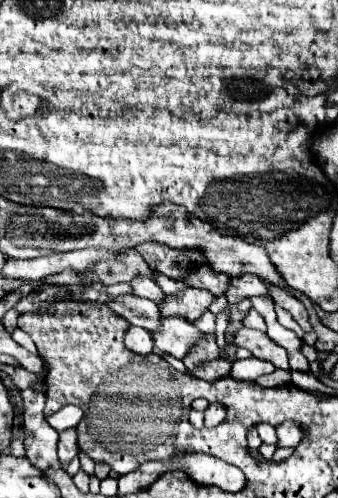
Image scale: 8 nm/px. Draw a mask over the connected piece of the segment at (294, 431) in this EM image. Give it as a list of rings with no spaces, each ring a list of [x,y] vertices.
[[[285,422],[277,428],[277,446],[279,448],[287,448],[287,446],[295,448],[299,444],[299,440],[301,440],[301,430],[295,422]]]

